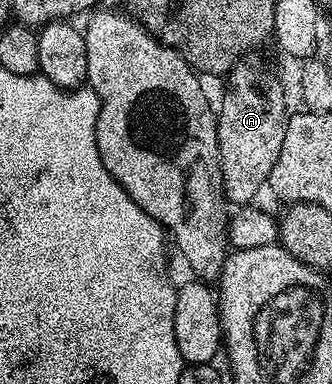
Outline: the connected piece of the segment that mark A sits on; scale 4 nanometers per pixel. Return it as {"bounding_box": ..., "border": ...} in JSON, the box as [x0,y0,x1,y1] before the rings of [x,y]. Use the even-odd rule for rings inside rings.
{"bounding_box":[216,55,285,207],"border":[[[257,55],[242,59],[227,74],[229,82],[225,85],[225,94],[221,97],[221,109],[216,110],[217,138],[221,152],[221,174],[225,180],[225,196],[234,206],[245,207],[257,197],[257,192],[266,188],[271,167],[275,167],[275,159],[279,159],[279,151],[283,151],[283,135],[285,134],[285,89],[281,81],[257,58]]]}

